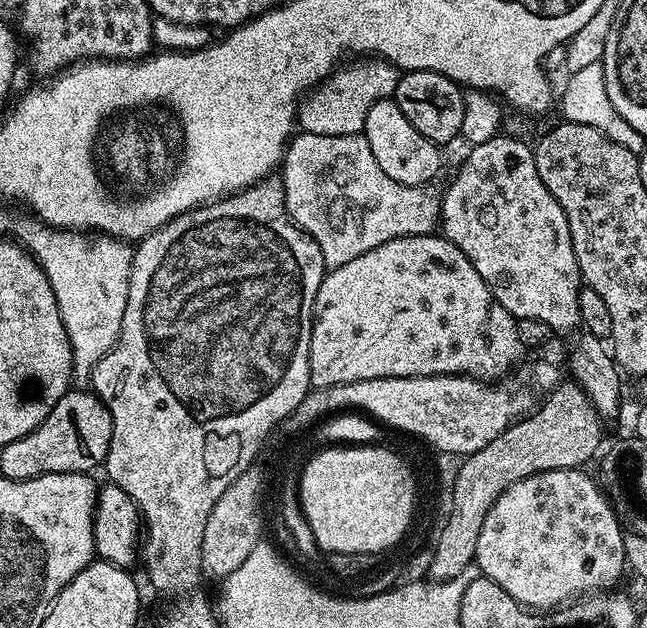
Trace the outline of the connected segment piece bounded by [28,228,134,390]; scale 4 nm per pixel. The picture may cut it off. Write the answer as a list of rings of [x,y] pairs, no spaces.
[[[53,228],[51,232],[40,232],[40,240],[32,240],[28,251],[35,256],[54,290],[58,314],[72,344],[75,387],[87,389],[93,368],[120,338],[122,314],[126,314],[128,301],[128,279],[132,273],[133,245],[91,230]]]

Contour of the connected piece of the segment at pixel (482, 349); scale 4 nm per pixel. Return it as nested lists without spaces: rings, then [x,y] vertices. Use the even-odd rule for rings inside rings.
[[[443,234],[394,238],[366,250],[346,266],[331,269],[318,286],[312,307],[310,384],[317,389],[383,376],[436,375],[472,376],[496,382],[509,375],[508,368],[515,369],[521,363],[520,353],[525,346],[519,341],[516,324],[516,317],[496,301],[490,286],[482,282],[482,274],[470,266],[470,258]]]

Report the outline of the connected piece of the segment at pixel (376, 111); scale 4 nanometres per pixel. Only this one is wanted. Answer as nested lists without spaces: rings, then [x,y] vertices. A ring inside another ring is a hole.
[[[395,99],[376,100],[374,106],[370,106],[370,114],[366,114],[366,126],[362,133],[370,142],[370,150],[374,150],[374,159],[378,166],[382,166],[385,174],[390,174],[394,182],[404,184],[408,188],[419,188],[429,182],[435,181],[440,172],[441,149],[433,144],[398,110]]]

